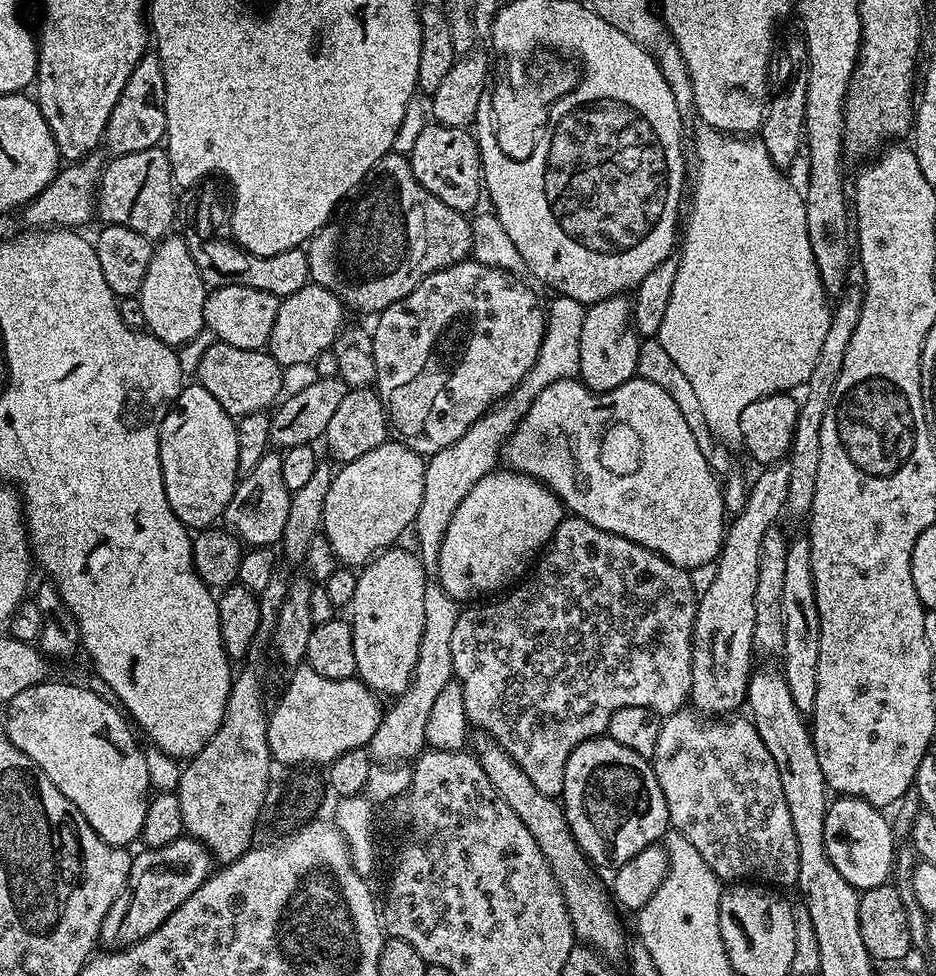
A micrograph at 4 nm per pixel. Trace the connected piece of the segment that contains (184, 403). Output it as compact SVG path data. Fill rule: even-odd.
M199 382L181 387L160 427L160 461L166 498L189 530L208 530L224 515L238 483L237 421Z

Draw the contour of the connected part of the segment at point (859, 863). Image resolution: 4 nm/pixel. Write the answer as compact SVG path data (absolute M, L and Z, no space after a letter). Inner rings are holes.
M836 798L828 805L824 831L826 854L838 874L858 890L889 883L894 872L894 857L898 851L892 835L889 817L865 800Z

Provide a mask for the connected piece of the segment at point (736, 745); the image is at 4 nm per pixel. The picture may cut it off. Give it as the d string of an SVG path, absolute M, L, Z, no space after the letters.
M681 710L663 717L658 746L654 748L650 763L666 798L669 825L702 854L706 866L714 870L721 882L792 886L798 878L800 865L798 838L794 838L794 822L790 822L786 794L782 794L782 778L778 778L778 766L774 766L774 758L770 758L770 750L766 750L762 738L758 738L758 730L751 719L741 716L708 719L699 711Z

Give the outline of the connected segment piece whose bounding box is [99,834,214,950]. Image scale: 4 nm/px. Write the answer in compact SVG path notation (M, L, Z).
M187 834L166 846L137 851L132 857L122 894L114 898L114 906L110 906L106 918L100 923L99 943L105 944L105 949L115 950L127 948L154 934L154 930L158 930L158 926L162 926L162 922L166 922L166 918L170 918L170 914L174 914L174 910L178 910L178 906L182 906L182 902L186 902L213 871L212 853Z

